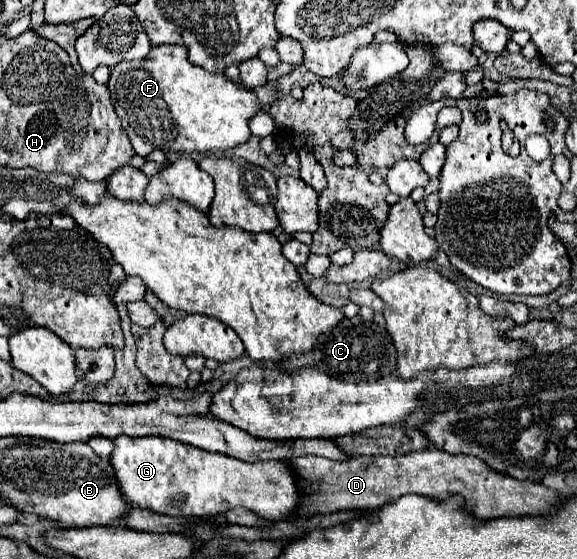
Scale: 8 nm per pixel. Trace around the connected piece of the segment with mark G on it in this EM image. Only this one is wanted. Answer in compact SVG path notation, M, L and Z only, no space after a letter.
M114 438L114 450L110 454L110 464L116 470L116 480L120 482L120 490L126 502L132 508L142 508L168 516L194 516L194 518L216 518L236 506L244 506L246 510L266 518L280 520L294 514L294 508L300 504L300 494L296 488L296 476L292 470L278 460L256 460L244 462L238 458L230 458L226 454L206 452L172 438Z

